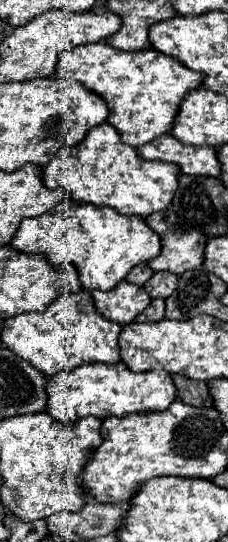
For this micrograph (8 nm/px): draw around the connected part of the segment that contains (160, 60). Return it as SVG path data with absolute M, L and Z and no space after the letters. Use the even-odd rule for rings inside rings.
M96 42L62 52L56 66L56 76L84 84L98 92L110 108L110 124L120 132L120 138L134 148L166 134L174 126L174 118L186 94L202 86L198 72L186 68L182 62L156 52L154 48L122 52L108 42Z

